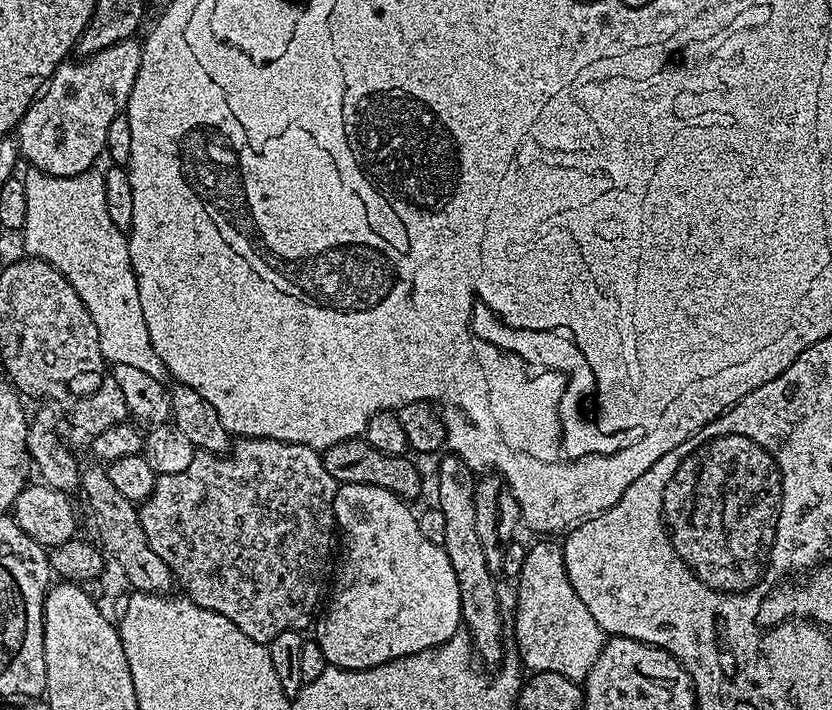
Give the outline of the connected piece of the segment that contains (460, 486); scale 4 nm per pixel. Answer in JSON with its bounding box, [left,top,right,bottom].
[436,456,505,665]

